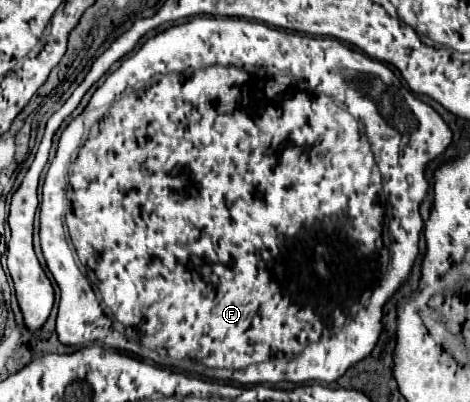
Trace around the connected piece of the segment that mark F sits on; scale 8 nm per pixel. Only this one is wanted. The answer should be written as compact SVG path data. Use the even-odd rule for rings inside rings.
M193 17L193 19L191 19L191 21L185 21L185 23L181 23L181 25L173 25L173 27L169 27L169 29L163 29L163 31L159 31L159 33L157 33L157 35L155 35L155 37L151 37L151 39L147 39L147 41L145 41L145 43L143 43L143 45L141 45L141 49L139 49L139 51L137 51L137 53L133 53L133 55L131 55L131 57L127 57L127 59L125 59L125 61L123 61L123 63L121 63L121 67L119 67L119 69L115 69L115 71L113 71L113 73L109 73L109 75L107 75L107 79L105 79L105 83L103 83L103 85L101 85L101 87L97 87L97 89L95 89L95 93L93 93L93 97L91 97L91 99L89 99L89 103L87 103L87 107L85 107L85 111L83 111L83 113L81 113L81 115L77 115L77 117L75 117L75 119L73 119L73 121L71 121L71 123L69 123L69 125L67 125L67 127L65 127L65 129L63 129L63 133L61 133L61 139L59 139L59 151L57 151L57 153L55 153L55 159L53 159L53 161L51 161L51 167L49 167L49 171L47 171L47 177L45 177L45 183L43 183L43 201L41 201L41 205L40 205L40 231L39 231L39 237L40 237L40 243L41 243L41 249L43 249L43 257L45 257L45 263L47 263L47 267L49 267L49 271L51 271L51 275L53 275L53 277L55 277L55 281L57 281L57 285L59 285L59 289L61 289L61 301L59 301L59 315L57 315L57 335L59 335L59 341L61 341L61 343L63 343L63 345L89 345L89 343L101 343L101 345L105 345L105 347L109 347L109 349L119 349L119 351L129 351L129 353L133 353L133 355L137 355L137 357L143 357L143 359L155 359L155 363L161 363L161 365L167 365L167 357L169 357L169 359L173 359L173 361L193 361L193 363L201 363L201 365L203 365L203 367L207 367L207 369L231 369L231 371L243 371L243 369L249 369L249 367L251 367L251 366L252 366L252 373L255 373L255 369L253 369L253 367L255 367L255 365L261 365L261 377L259 377L259 379L249 379L249 383L255 383L255 384L256 384L256 383L283 383L283 381L289 381L289 383L295 383L295 385L301 385L301 383L307 383L307 381L323 381L323 383L333 383L333 381L337 381L337 379L339 379L339 377L343 377L343 375L345 375L345 371L347 371L347 369L349 369L349 367L353 367L353 365L355 365L355 363L359 363L359 361L361 361L361 359L363 359L363 357L369 357L369 355L371 355L371 349L373 349L373 347L375 347L375 345L377 345L377 341L379 341L379 337L381 337L381 333L383 333L383 307L385 307L385 303L387 303L387 301L389 301L389 299L391 299L391 297L393 297L393 295L395 295L395 293L397 293L397 291L399 291L399 289L401 289L401 285L403 285L403 283L407 283L407 279L409 279L409 275L411 275L411 269L413 269L413 265L415 265L415 261L417 261L417 255L419 255L419 253L415 253L415 251L419 251L419 237L421 237L421 232L422 232L422 231L423 231L423 229L415 229L415 221L419 221L419 217L415 217L415 201L411 201L411 171L413 171L413 165L414 165L414 164L416 164L416 163L417 163L417 165L418 165L418 166L419 166L419 169L427 169L427 164L426 164L426 165L425 165L425 163L424 163L424 162L425 162L425 161L424 161L424 160L429 160L429 161L431 161L431 160L432 160L432 161L433 161L433 160L434 160L434 159L436 159L436 158L437 158L437 157L438 157L438 156L440 156L440 155L443 155L443 151L447 151L447 147L449 147L449 145L451 145L451 141L453 141L453 133L451 133L451 129L449 129L449 127L447 127L447 125L445 125L445 121L443 121L443 119L441 119L441 115L439 115L439 113L437 113L437 111L435 111L435 109L433 109L433 107L429 107L429 105L427 105L427 103L423 103L423 101L421 101L421 99L417 99L417 97L415 97L415 95L413 95L413 93L411 93L411 91L409 91L409 89L407 89L407 87L405 87L405 85L403 85L403 83L401 83L401 81L399 81L399 79L387 79L387 75L395 75L395 73L393 73L393 71L391 71L391 69L389 69L389 67L387 67L387 65L383 65L383 63L379 63L379 61L375 61L375 59L369 59L369 57L367 57L367 55L363 55L363 53L359 53L359 51L353 51L353 49L349 49L349 47L347 47L347 45L343 45L343 42L342 42L342 41L339 41L339 40L338 40L338 39L335 39L335 38L332 38L332 37L311 37L311 35L299 35L299 33L287 33L287 31L284 31L284 30L282 30L282 29L279 29L279 28L276 28L276 27L273 27L273 26L271 26L271 25L267 25L267 23L263 23L263 22L259 22L259 21L247 21L247 19L221 19L221 17ZM296 78L299 78L299 79L302 79L302 80L303 80L303 81L306 81L306 82L307 82L307 85L309 85L309 87L311 87L311 89L317 89L317 91L321 91L321 93L311 93L311 89L303 89L303 87L301 87L301 83L297 83L297 81L295 81L295 80L296 80ZM388 197L389 197L389 201L391 201L391 207L393 207L393 209L394 209L394 210L392 210L392 211L393 211L393 213L395 213L395 221L391 221L391 223L388 223L388 234L389 234L389 236L390 236L390 238L391 238L391 251L389 251L389 247L387 247L387 243L385 243L385 209L381 209L381 207L383 207L383 203L385 203L385 198L388 198ZM93 285L97 285L97 287L99 287L99 291L101 291L101 299L103 299L103 303L105 303L105 307L107 307L107 309L109 309L109 311L105 311L105 309L103 309L103 307L101 307L101 303L99 303L99 299L97 299L97 295L95 295L95 291L93 291ZM113 317L115 317L115 319L117 319L117 321L119 321L119 323L121 323L121 327L115 327L115 325L113 325Z

